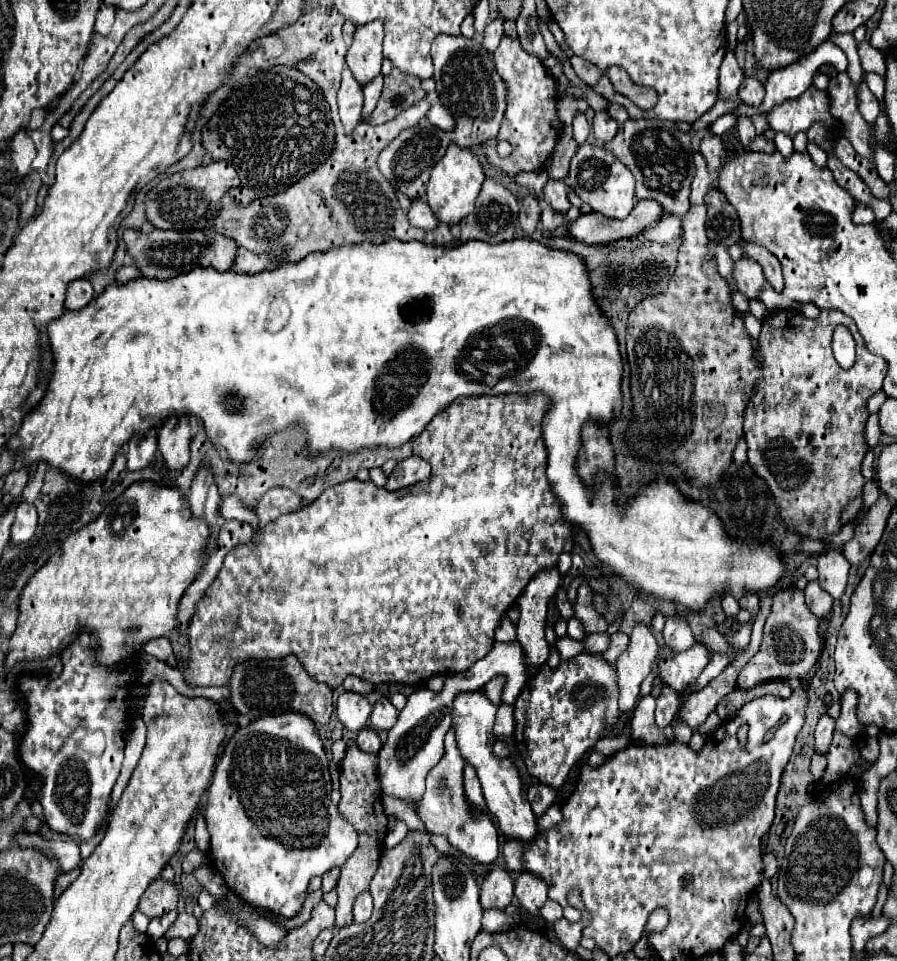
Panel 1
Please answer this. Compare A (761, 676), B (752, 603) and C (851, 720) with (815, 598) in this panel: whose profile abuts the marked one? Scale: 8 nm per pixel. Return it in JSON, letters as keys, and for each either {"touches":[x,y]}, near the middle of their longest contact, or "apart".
{"A":{"touches":[808,606]},"B":"apart","C":"apart"}

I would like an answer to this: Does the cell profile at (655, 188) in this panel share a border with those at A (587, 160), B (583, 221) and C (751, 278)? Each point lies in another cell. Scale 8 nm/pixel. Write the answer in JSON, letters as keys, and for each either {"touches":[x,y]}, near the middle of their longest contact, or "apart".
{"A":{"touches":[626,167]},"B":{"touches":[654,201]},"C":"apart"}

